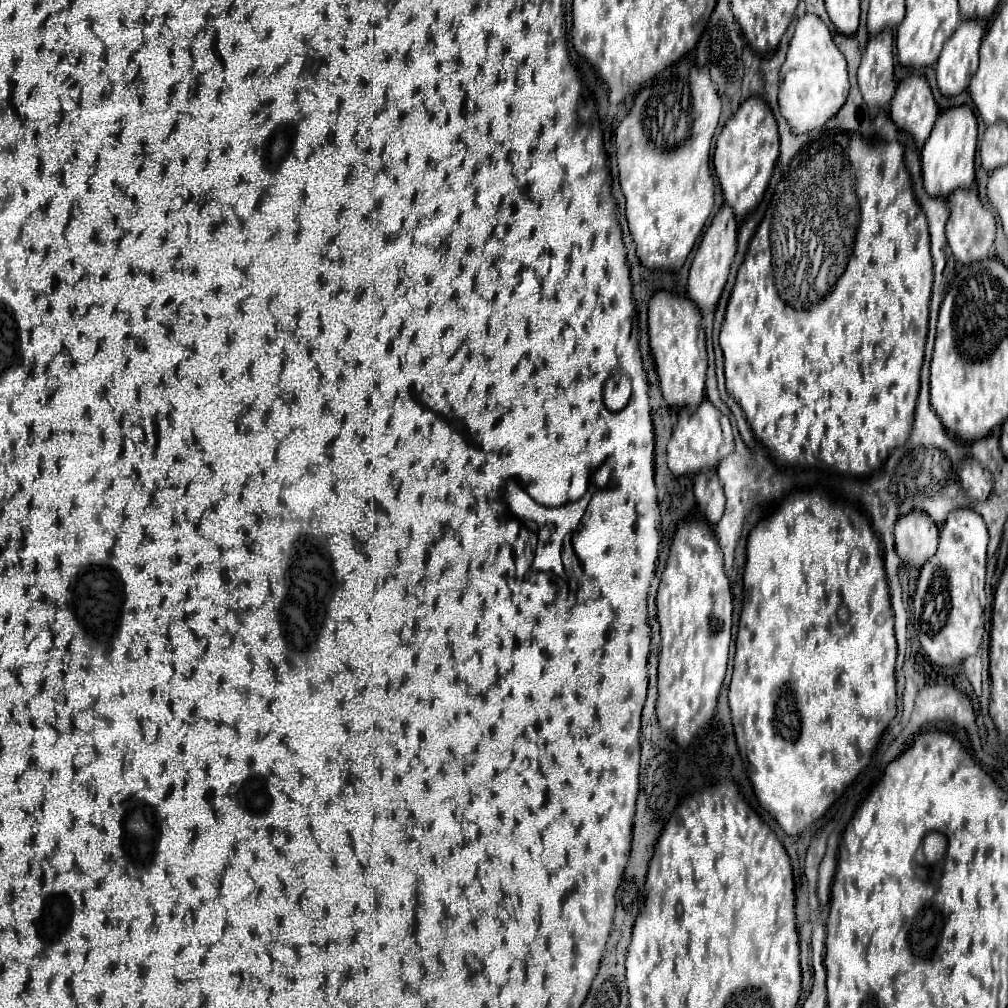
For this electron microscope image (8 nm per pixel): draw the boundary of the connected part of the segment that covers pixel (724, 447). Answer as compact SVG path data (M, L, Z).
M706 399L690 411L688 407L682 407L678 411L678 421L672 431L670 443L668 443L668 469L678 475L694 475L702 469L714 469L718 467L720 459L732 451L732 429L726 415L722 415L712 403L706 403Z

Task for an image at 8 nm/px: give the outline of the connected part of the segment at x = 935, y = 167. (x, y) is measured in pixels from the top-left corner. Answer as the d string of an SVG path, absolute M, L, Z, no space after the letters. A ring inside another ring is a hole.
M968 105L944 109L922 147L922 177L928 195L946 199L958 187L970 187L974 183L974 155L976 155L978 127L976 117Z

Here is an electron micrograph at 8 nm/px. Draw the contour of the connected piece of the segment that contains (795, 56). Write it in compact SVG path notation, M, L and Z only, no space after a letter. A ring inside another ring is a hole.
M804 15L796 23L794 37L788 47L786 61L782 65L780 85L780 111L790 123L794 133L808 129L820 129L838 113L848 95L848 69L846 59L832 41L828 27L816 15Z

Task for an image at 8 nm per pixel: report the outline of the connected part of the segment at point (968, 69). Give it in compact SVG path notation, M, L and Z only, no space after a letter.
M966 19L944 43L936 61L936 77L942 95L962 93L978 69L978 49L984 35L982 21Z

